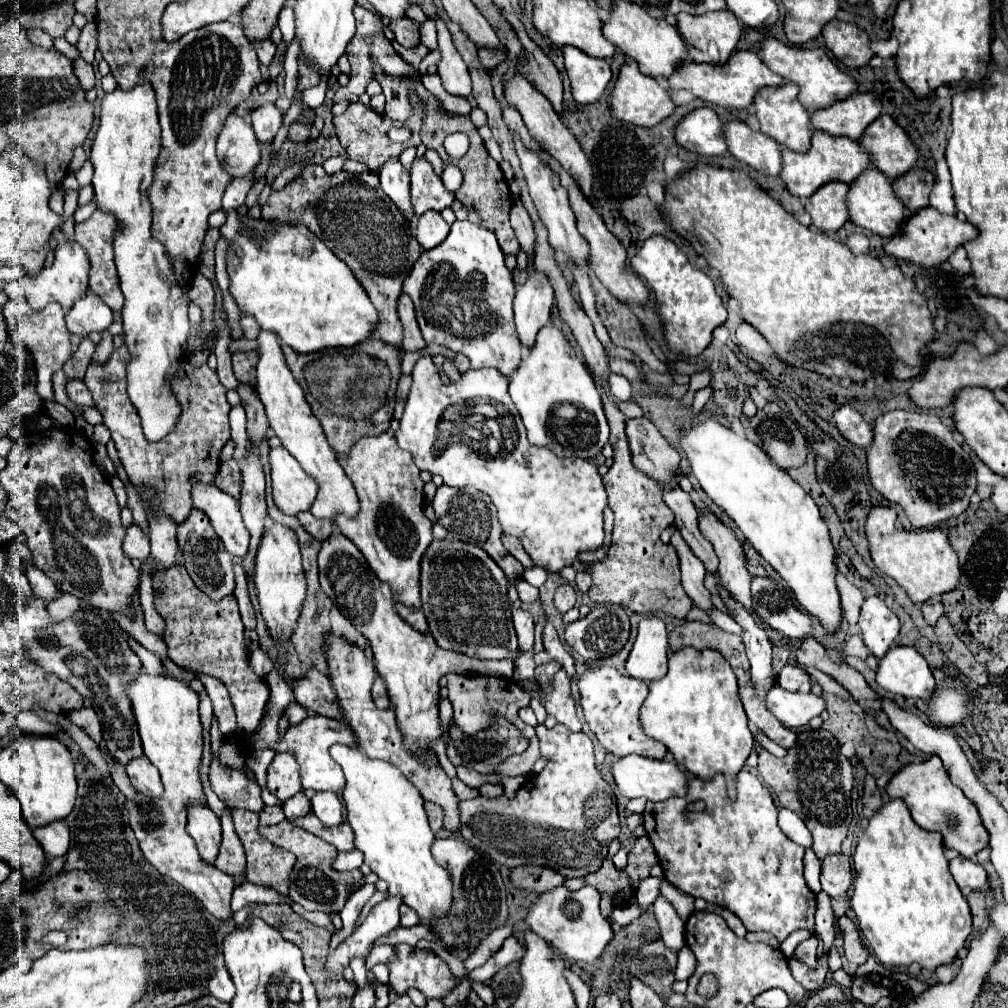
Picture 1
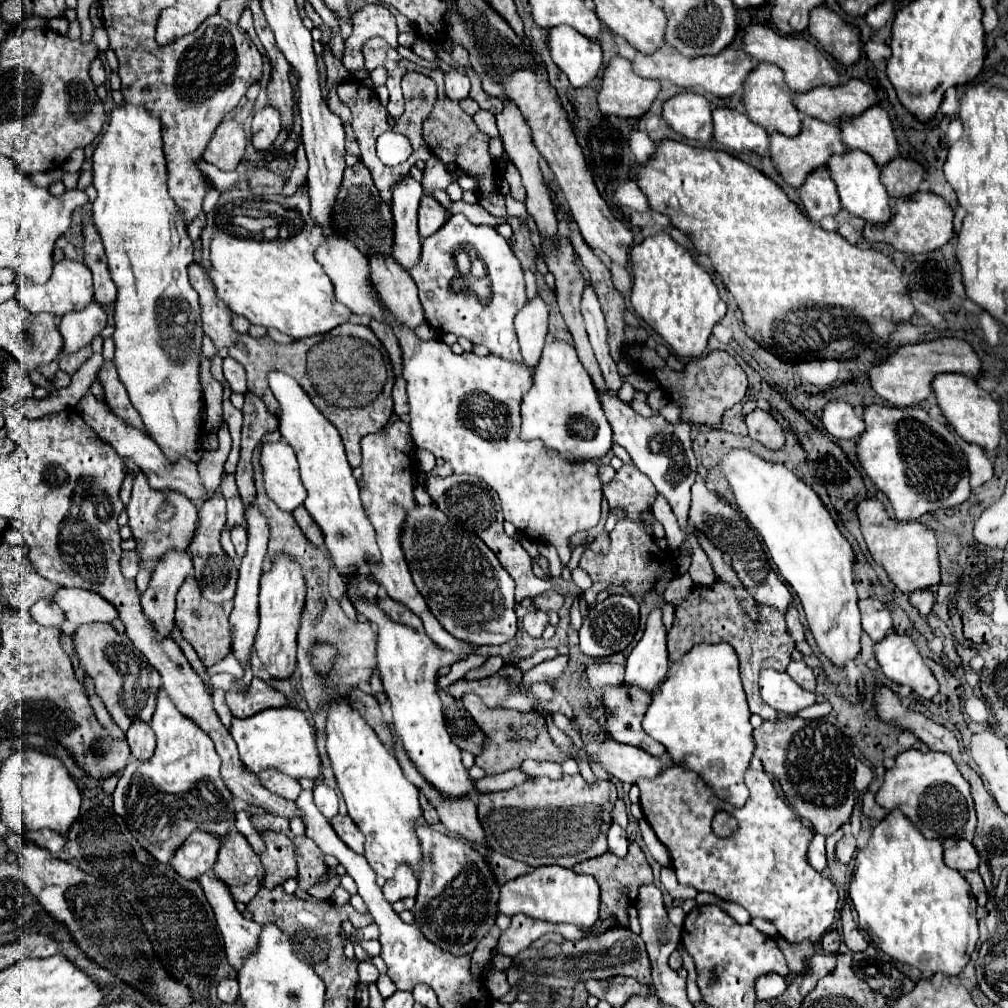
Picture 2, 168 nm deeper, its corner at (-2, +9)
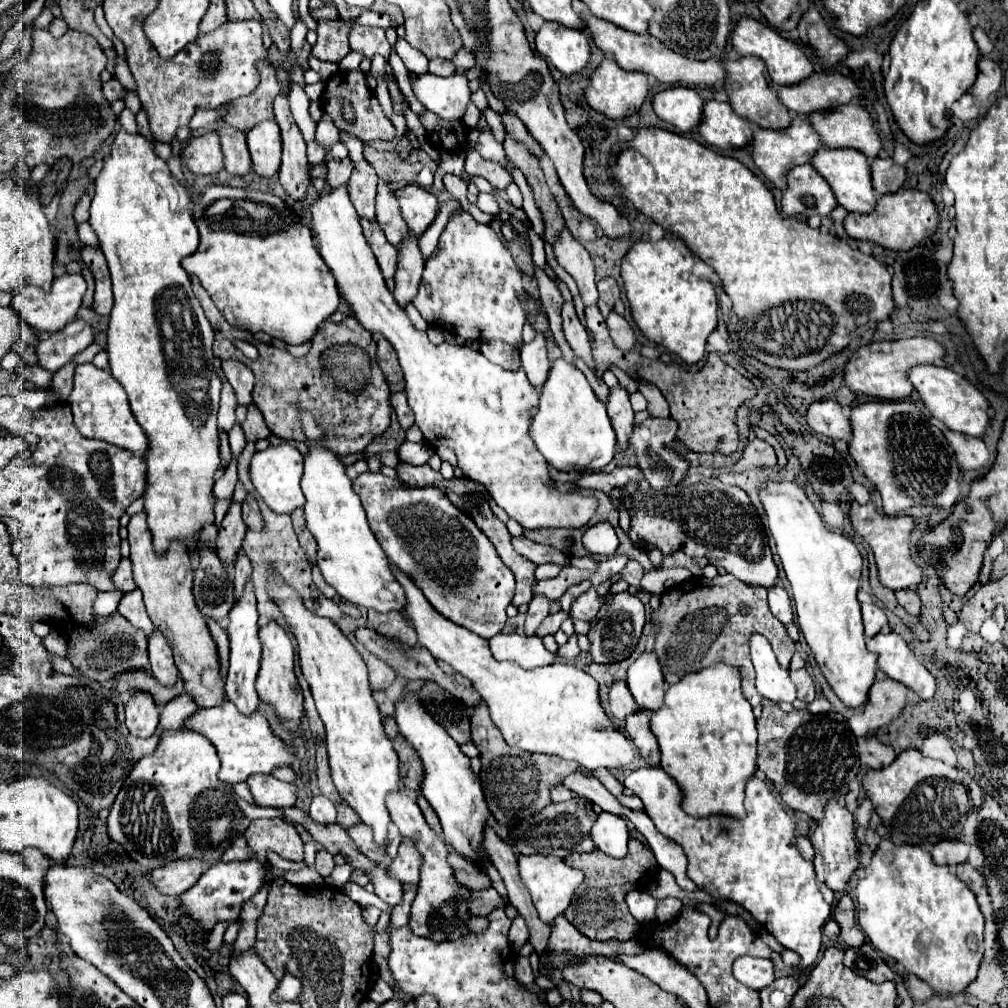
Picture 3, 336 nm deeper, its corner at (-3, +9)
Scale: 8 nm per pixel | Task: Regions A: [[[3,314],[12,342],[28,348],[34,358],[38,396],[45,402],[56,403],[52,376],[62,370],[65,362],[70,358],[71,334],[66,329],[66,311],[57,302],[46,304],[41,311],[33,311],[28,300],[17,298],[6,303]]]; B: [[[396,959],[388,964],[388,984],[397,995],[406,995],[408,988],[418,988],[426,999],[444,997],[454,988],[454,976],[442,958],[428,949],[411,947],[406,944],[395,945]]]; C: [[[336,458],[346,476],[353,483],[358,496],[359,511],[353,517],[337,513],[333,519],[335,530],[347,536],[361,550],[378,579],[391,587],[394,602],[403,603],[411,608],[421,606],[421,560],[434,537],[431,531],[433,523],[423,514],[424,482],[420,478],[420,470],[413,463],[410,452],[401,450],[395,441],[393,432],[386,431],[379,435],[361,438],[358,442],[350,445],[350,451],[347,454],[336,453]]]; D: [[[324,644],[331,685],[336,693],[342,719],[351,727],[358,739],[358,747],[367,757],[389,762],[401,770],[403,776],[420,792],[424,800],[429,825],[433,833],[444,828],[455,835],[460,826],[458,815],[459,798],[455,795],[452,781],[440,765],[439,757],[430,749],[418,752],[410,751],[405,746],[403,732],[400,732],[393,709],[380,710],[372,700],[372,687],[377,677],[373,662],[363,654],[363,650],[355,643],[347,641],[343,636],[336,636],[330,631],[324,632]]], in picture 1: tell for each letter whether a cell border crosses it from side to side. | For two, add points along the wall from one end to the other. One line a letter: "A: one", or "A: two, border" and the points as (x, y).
A: one
B: one
C: one
D: two, border (424, 801), (433, 801), (441, 807), (444, 812), (444, 827)

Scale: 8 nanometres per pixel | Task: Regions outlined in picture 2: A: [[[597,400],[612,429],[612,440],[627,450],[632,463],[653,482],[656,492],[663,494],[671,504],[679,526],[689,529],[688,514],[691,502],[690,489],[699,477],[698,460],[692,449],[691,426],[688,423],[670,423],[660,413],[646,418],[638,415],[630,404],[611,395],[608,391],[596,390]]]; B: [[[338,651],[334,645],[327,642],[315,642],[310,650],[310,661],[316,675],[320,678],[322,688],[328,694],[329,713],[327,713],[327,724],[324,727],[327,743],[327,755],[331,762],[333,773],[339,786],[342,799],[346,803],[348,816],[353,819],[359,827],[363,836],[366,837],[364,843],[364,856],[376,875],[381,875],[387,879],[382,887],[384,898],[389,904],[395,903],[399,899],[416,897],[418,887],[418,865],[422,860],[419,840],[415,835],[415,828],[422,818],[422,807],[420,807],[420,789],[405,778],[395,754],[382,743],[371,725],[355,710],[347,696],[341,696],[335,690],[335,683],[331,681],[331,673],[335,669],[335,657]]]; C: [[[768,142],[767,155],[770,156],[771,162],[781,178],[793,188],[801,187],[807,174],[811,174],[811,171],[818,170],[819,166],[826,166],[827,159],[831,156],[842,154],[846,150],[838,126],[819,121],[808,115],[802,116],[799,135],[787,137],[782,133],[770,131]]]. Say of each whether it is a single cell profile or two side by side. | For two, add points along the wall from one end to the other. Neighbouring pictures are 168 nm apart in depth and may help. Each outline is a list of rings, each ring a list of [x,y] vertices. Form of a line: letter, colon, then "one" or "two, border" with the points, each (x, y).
A: one
B: two, border (417, 875), (409, 865), (402, 864), (394, 871), (393, 876), (387, 880)
C: one

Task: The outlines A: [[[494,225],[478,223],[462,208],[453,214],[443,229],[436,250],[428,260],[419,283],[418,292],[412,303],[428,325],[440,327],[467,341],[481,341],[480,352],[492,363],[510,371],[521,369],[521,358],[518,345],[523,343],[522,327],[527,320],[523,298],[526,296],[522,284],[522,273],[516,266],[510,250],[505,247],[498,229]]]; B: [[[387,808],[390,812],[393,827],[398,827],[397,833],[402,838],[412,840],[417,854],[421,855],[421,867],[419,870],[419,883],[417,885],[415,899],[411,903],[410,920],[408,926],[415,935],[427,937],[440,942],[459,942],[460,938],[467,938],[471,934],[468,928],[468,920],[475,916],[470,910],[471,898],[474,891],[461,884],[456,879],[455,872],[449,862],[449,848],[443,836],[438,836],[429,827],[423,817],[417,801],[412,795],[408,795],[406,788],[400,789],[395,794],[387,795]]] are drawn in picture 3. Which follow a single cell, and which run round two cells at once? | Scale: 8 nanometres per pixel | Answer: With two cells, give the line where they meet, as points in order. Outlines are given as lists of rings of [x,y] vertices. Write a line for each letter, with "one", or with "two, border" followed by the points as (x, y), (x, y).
A: two, border (481, 342), (496, 339), (516, 348)
B: one

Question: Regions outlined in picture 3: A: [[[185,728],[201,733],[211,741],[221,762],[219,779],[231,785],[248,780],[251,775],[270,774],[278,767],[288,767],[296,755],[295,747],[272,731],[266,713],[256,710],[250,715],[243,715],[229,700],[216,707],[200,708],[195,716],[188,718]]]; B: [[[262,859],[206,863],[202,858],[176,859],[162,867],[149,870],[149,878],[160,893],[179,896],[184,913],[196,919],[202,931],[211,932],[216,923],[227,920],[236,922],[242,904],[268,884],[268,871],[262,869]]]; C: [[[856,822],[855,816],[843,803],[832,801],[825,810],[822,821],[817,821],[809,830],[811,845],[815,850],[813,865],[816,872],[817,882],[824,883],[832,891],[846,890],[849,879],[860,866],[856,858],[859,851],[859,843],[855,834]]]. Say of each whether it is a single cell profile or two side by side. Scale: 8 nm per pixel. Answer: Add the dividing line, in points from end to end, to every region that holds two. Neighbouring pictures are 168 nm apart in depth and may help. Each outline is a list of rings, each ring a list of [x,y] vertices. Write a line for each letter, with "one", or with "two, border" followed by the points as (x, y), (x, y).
A: one
B: two, border (206, 864), (197, 881), (179, 896)
C: one

